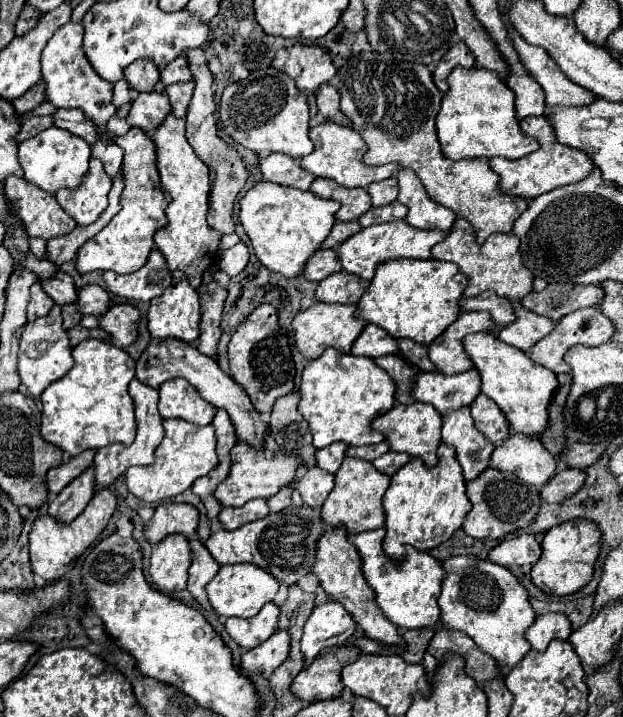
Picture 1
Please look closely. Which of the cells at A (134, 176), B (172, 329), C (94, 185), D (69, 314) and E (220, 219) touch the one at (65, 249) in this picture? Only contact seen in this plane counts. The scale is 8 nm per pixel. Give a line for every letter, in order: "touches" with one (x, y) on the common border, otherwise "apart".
A: touches (109, 221)
B: apart
C: touches (103, 211)
D: apart
E: apart

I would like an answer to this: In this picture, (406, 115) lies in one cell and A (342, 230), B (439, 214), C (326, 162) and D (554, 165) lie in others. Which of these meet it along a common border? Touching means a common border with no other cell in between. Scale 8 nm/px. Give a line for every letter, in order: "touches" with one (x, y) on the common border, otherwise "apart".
A: apart
B: touches (426, 190)
C: touches (366, 150)
D: touches (500, 186)

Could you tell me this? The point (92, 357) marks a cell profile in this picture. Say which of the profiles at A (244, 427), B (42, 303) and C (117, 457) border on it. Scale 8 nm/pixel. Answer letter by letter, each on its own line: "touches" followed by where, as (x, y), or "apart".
A: touches (135, 369)
B: apart
C: touches (134, 417)

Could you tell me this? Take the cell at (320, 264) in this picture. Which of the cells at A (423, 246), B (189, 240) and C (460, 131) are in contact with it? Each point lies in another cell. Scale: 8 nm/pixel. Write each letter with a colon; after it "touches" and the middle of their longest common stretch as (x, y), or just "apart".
A: touches (339, 260)
B: apart
C: apart

